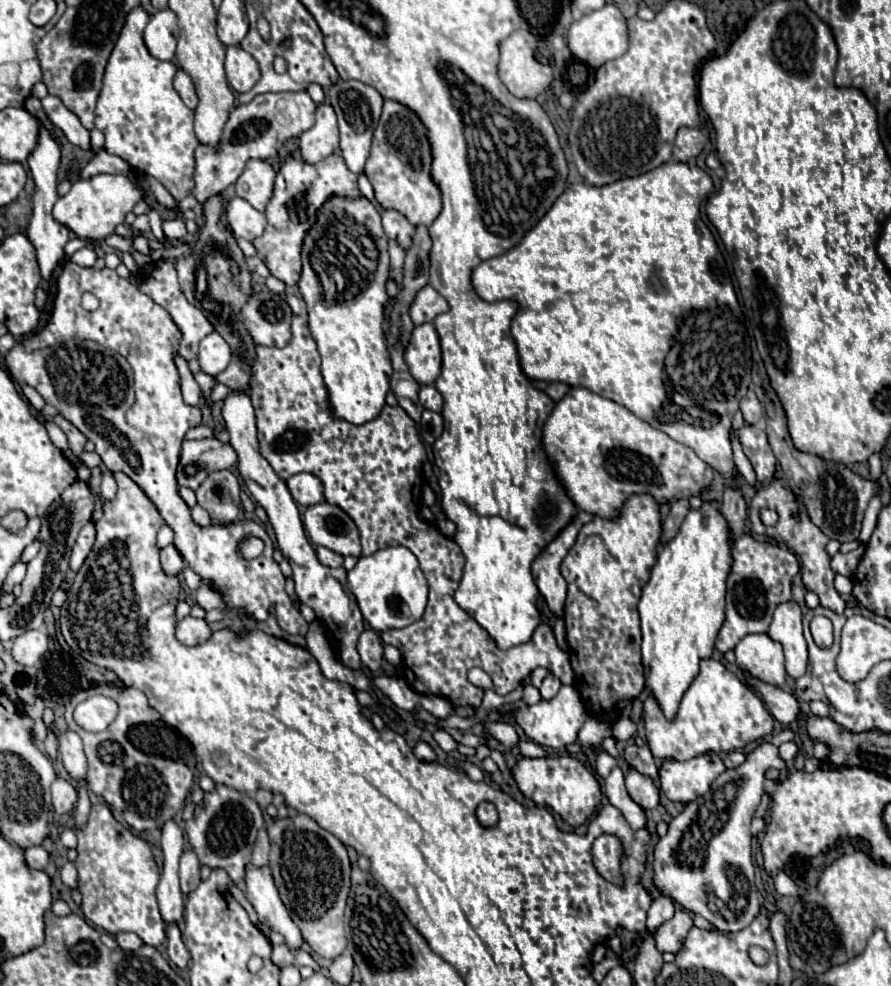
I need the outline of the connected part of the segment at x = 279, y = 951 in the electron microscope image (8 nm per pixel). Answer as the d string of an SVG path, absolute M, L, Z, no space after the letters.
M281 943L281 945L275 945L275 947L273 947L271 959L273 959L275 965L287 967L287 965L291 965L291 963L295 961L295 955L297 955L297 953L299 953L299 949L291 949L289 945Z

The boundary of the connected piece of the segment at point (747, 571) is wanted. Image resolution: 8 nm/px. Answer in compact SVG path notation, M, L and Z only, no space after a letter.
M743 533L739 539L735 539L731 559L733 563L727 577L725 623L715 641L715 649L721 653L731 651L745 635L769 631L773 611L777 605L789 601L791 581L799 573L799 561L791 551L783 551L775 545L757 541L751 533Z

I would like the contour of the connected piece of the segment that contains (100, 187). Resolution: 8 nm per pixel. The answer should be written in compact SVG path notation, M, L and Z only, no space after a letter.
M95 175L85 181L75 181L71 191L57 199L53 207L53 219L69 227L77 237L103 241L115 233L115 227L125 223L125 215L133 209L137 201L143 199L143 191L133 185L127 175Z

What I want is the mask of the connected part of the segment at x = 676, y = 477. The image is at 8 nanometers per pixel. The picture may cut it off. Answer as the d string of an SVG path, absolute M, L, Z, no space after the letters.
M583 387L571 389L571 393L567 393L555 405L545 423L543 447L549 459L555 463L555 473L567 487L567 493L571 495L575 505L601 519L615 519L621 513L623 503L635 493L647 493L659 505L663 505L697 495L713 479L713 469L705 461L701 461L693 449L673 441L667 433L653 429L649 423L635 417L627 407Z

